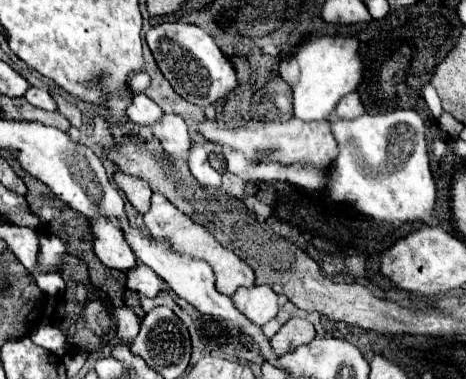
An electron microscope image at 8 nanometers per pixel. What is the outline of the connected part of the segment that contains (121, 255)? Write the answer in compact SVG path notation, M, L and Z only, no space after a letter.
M94 219L90 223L90 231L94 235L94 253L106 267L126 271L136 265L136 255L124 241L122 229L116 227L110 219Z

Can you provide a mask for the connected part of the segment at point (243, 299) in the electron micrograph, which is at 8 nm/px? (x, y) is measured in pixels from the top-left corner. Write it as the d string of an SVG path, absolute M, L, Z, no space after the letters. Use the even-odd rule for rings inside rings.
M254 285L250 289L240 287L240 291L232 295L232 301L254 325L264 325L278 315L278 295L268 285Z

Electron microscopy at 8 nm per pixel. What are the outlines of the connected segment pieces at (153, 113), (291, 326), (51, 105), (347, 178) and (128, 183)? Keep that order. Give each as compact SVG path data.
M140 93L140 95L132 95L128 117L142 127L152 127L162 117L162 109L148 95Z
M290 319L286 325L282 325L282 329L270 339L272 349L276 351L276 355L286 355L288 351L294 351L296 347L310 343L314 339L316 331L314 325L306 319Z
M30 87L24 95L28 99L28 103L32 103L34 107L40 107L44 111L56 111L56 101L50 97L50 93L46 89L40 89L40 87Z
M396 111L396 113L364 113L356 119L336 119L328 117L332 125L334 139L338 143L338 157L330 169L328 179L328 193L334 201L350 201L356 205L358 211L370 215L376 221L388 221L388 223L426 223L426 225L438 225L436 217L436 187L430 173L430 159L428 149L424 141L424 121L418 117L418 113L410 111Z
M116 171L114 173L114 183L126 195L126 199L132 203L132 207L138 213L146 213L148 211L152 189L150 189L150 185L144 179L138 179L138 177L126 175L122 171Z

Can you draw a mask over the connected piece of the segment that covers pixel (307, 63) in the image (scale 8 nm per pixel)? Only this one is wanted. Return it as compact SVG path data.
M324 35L312 39L298 49L296 61L300 65L300 81L294 85L294 117L304 121L326 119L338 101L358 87L364 75L364 61L354 37Z

